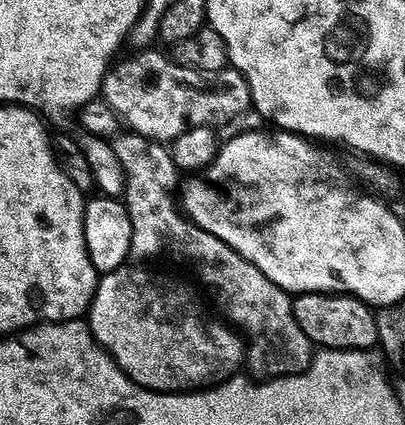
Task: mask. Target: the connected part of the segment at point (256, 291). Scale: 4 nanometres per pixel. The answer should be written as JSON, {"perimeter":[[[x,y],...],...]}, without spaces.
{"perimeter":[[[131,131],[117,132],[111,143],[114,155],[118,155],[118,163],[122,163],[124,174],[128,176],[126,204],[132,224],[131,256],[160,257],[165,253],[189,265],[200,276],[201,283],[216,292],[219,312],[246,338],[246,365],[253,369],[253,374],[271,379],[304,372],[313,359],[314,346],[294,319],[293,298],[266,279],[254,263],[242,259],[238,251],[222,243],[218,235],[202,231],[202,227],[184,216],[183,208],[174,196],[174,190],[181,184],[182,173],[174,163],[171,148]]]}

